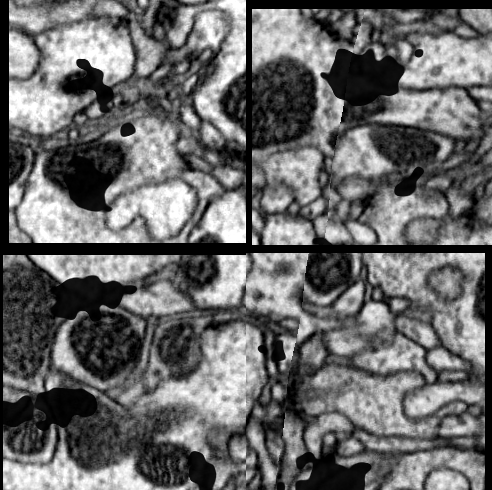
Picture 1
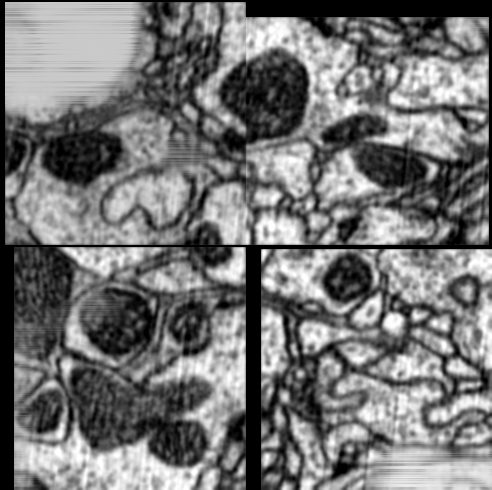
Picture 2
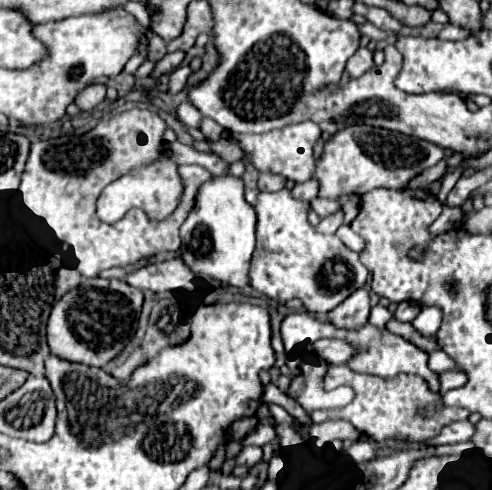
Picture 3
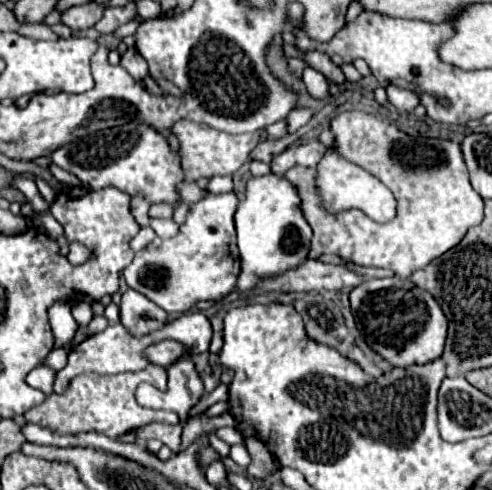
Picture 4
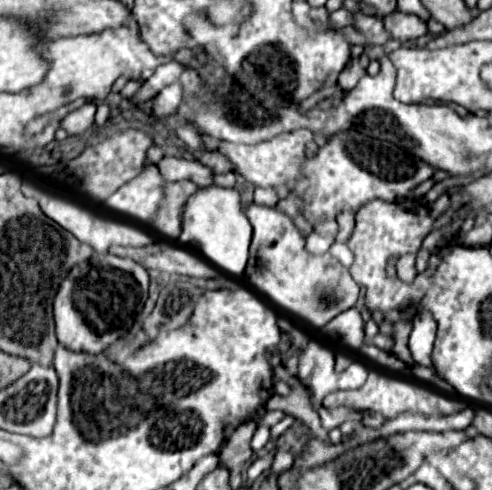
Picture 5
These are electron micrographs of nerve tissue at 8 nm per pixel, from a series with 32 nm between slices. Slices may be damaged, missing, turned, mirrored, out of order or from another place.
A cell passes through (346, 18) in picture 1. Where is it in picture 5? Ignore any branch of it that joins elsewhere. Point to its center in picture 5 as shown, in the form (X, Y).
(343, 18)

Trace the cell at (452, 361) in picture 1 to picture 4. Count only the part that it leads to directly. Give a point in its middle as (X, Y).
(56, 359)

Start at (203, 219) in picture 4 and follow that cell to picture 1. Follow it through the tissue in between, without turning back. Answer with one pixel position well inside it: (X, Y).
(290, 280)

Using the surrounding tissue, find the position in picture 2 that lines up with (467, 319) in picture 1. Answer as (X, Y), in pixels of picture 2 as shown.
(486, 329)

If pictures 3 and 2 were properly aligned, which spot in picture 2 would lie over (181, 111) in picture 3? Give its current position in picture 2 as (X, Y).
(185, 112)

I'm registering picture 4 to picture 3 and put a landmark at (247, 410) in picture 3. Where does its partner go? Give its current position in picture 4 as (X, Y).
(244, 410)

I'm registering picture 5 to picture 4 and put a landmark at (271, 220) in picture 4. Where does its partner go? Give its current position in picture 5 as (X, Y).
(213, 233)

